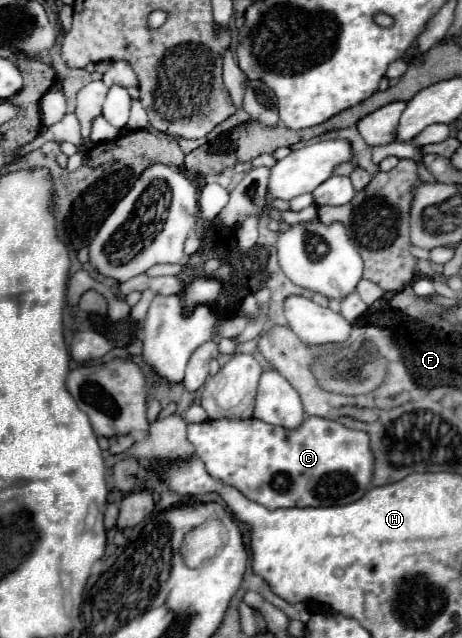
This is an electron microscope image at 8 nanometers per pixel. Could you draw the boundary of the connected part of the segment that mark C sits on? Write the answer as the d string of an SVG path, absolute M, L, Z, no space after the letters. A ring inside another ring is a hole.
M307 417L297 429L269 425L261 419L205 421L189 425L189 441L211 477L233 485L267 509L359 501L371 487L375 469L369 435L323 417Z

